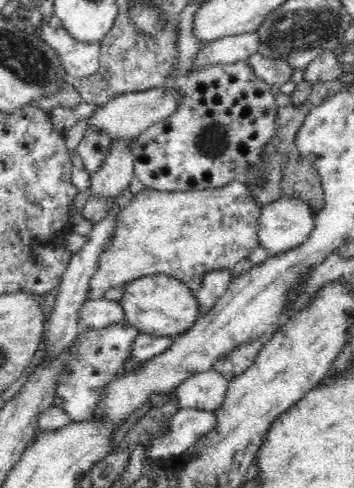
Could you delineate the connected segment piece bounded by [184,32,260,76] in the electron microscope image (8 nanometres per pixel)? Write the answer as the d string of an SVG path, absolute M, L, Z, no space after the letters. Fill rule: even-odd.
M257 32L225 36L220 40L212 41L204 49L200 49L193 65L184 76L196 70L200 72L202 66L246 61L259 52L259 45L260 37Z

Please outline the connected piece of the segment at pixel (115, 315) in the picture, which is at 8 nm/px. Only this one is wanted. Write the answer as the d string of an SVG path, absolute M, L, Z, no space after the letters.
M98 299L86 301L80 308L80 318L78 326L80 330L106 328L118 322L125 322L124 311L120 301L111 301L108 299Z

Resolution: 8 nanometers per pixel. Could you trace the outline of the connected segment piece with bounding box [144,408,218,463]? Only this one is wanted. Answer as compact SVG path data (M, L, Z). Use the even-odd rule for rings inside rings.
M180 409L168 422L168 428L152 444L144 445L144 458L154 463L170 456L178 457L198 442L218 422L216 411Z

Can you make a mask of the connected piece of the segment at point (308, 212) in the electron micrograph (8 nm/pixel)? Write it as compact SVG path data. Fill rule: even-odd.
M282 196L261 208L257 235L259 246L278 254L306 242L315 227L315 213L305 200Z

